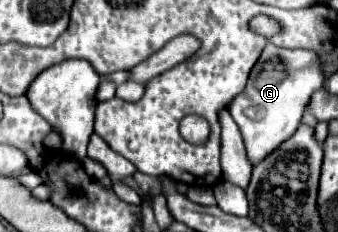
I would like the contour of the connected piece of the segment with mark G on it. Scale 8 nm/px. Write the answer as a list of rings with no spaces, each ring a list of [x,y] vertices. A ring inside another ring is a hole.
[[[268,44],[254,64],[244,92],[240,92],[230,104],[228,112],[240,128],[246,144],[246,154],[252,166],[270,156],[282,142],[286,142],[296,128],[308,106],[310,94],[322,86],[322,74],[316,54],[310,50],[286,50]]]

